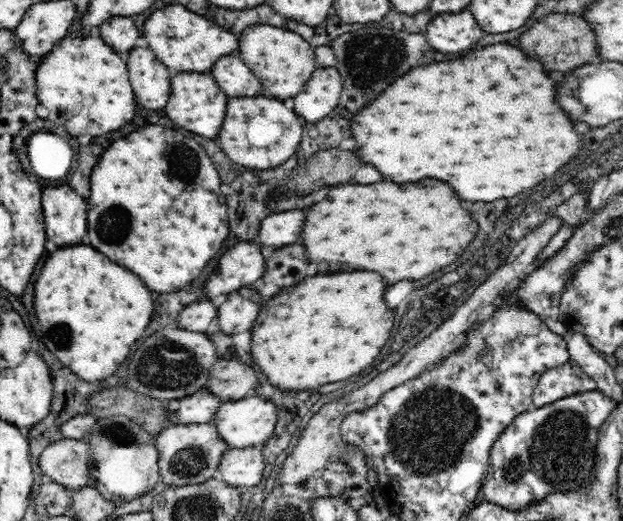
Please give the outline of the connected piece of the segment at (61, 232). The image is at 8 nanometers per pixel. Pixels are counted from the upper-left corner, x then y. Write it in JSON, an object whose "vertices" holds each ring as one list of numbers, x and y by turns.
{"vertices":[[70,186,44,188,42,206,48,240,56,246,82,242,82,234,86,234,88,206,81,194,76,194]]}

